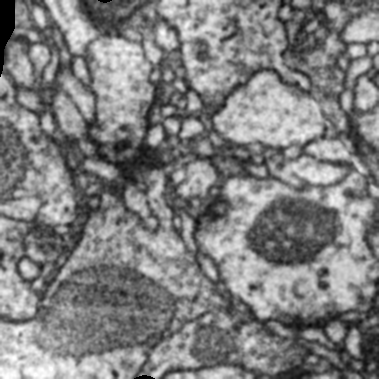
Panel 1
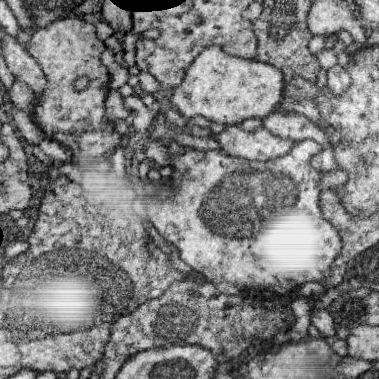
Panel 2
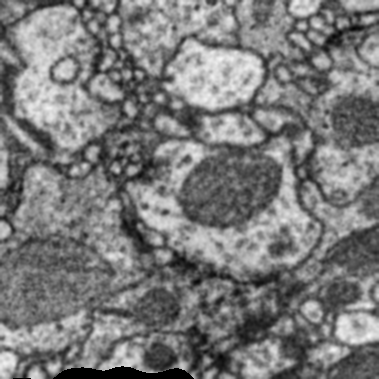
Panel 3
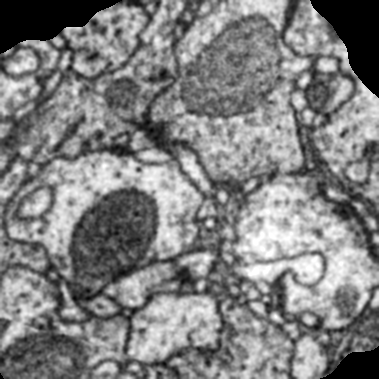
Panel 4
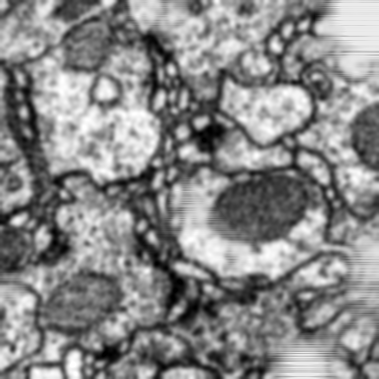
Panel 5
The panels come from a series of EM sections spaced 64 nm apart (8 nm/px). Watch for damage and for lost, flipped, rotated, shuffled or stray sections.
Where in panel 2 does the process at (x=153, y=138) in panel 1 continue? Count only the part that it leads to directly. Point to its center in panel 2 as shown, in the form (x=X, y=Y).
(x=115, y=111)

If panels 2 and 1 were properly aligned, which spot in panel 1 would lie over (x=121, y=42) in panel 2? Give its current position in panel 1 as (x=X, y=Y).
(x=169, y=64)

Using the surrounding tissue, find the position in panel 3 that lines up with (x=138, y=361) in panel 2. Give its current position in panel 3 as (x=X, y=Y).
(x=121, y=346)

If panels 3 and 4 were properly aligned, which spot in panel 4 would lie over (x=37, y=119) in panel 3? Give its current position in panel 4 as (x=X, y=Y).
(x=314, y=212)

